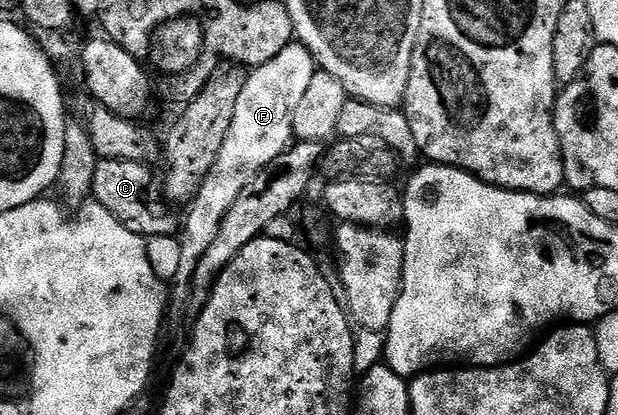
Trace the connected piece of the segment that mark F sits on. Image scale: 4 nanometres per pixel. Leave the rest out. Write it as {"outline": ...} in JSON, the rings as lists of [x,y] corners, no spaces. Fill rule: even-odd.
{"outline":[[[293,41],[274,61],[266,61],[266,65],[255,68],[247,76],[242,85],[242,93],[238,96],[238,105],[234,108],[234,121],[222,144],[222,149],[214,161],[206,178],[200,183],[195,198],[187,208],[188,219],[183,220],[182,230],[178,238],[182,249],[182,262],[178,264],[178,273],[174,286],[170,291],[170,319],[180,323],[184,319],[184,310],[190,307],[190,287],[194,277],[194,269],[198,269],[198,261],[202,261],[202,253],[210,249],[214,236],[218,234],[218,225],[222,225],[222,217],[230,213],[230,205],[234,205],[238,193],[254,181],[254,177],[274,157],[288,150],[293,142],[292,118],[294,109],[302,102],[302,96],[310,81],[317,73],[316,58],[299,41]]]}

